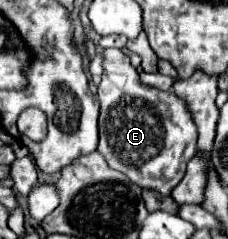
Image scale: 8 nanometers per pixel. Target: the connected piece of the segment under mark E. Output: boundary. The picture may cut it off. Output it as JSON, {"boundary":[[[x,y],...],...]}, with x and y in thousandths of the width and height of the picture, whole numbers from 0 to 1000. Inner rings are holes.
{"boundary":[[[452,205],[452,314],[425,381],[443,431],[434,473],[434,640],[487,707],[548,724],[627,791],[741,816],[803,749],[829,665],[855,649],[864,540],[811,431],[759,389],[662,372],[610,339],[601,289],[522,205]],[[846,598],[846,615],[838,615]]]}

